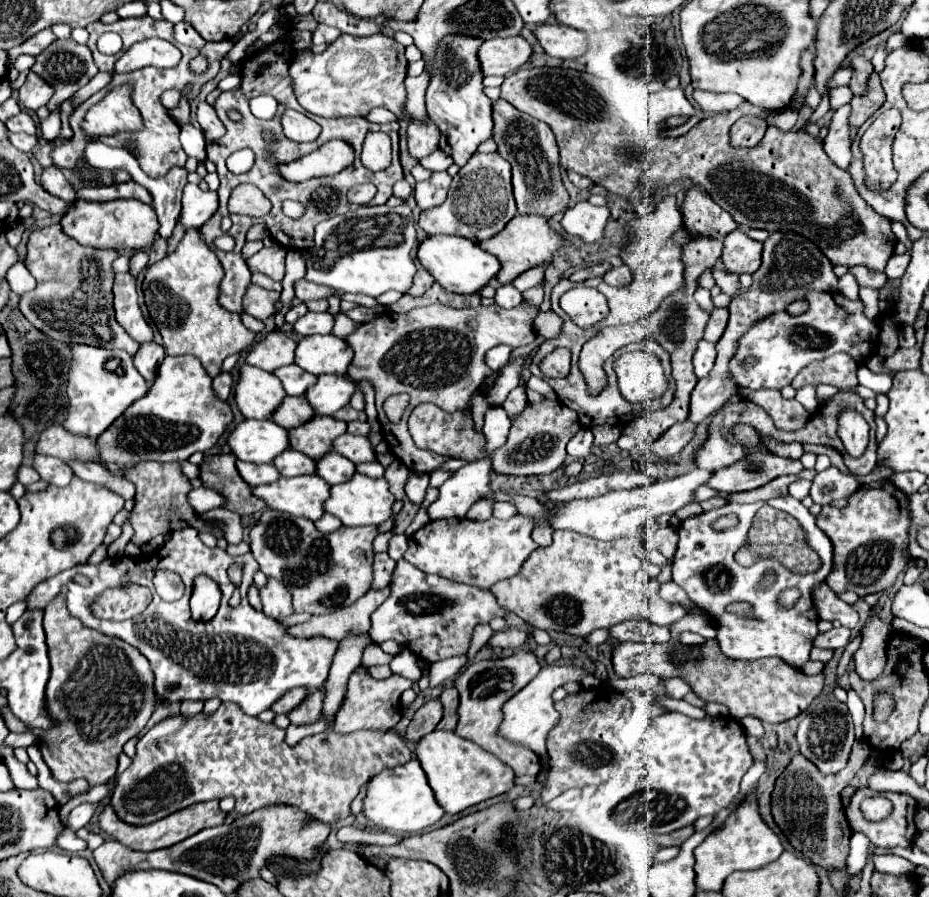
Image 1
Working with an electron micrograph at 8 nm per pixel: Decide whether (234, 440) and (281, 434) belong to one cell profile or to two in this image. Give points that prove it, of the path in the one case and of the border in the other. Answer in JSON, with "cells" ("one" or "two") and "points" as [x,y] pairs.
{"cells":"one","points":[[274,440]]}

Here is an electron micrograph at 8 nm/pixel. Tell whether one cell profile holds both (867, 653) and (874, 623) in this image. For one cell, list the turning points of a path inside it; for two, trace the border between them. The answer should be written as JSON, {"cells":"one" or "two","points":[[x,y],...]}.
{"cells":"one","points":[[874,638]]}

